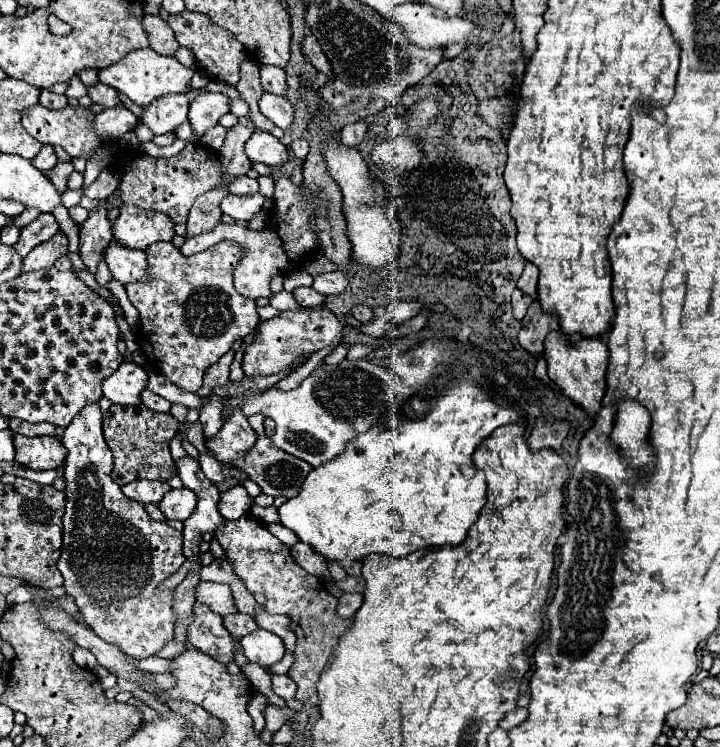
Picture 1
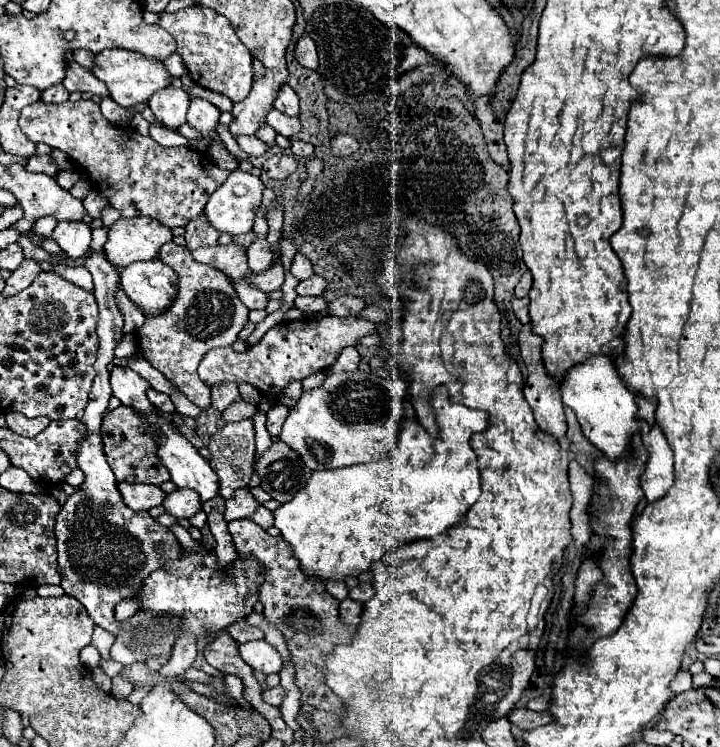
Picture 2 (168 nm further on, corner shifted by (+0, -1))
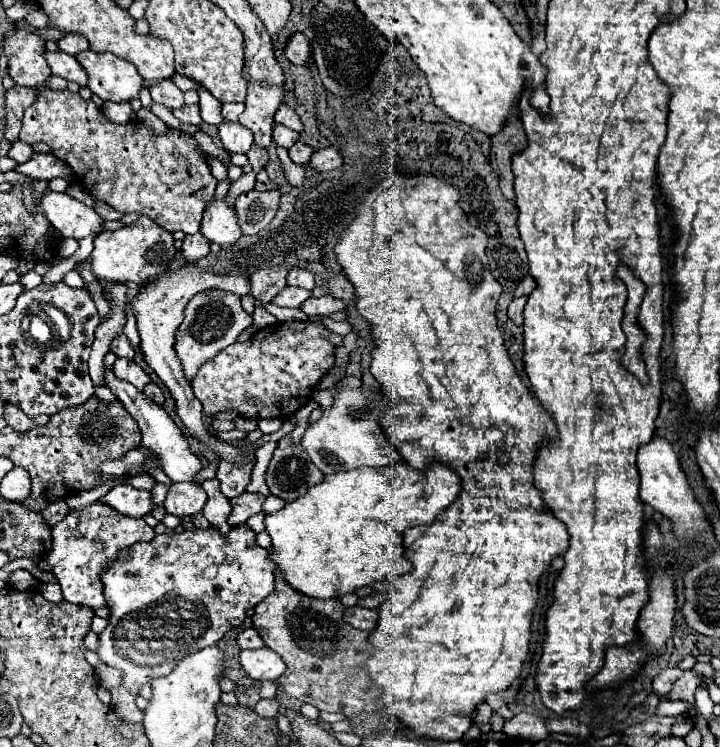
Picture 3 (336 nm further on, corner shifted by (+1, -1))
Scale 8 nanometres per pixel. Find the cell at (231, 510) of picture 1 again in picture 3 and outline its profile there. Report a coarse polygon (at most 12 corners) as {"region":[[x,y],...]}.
{"region":[[245,492],[231,500],[231,526],[245,524],[261,512],[265,496]]}

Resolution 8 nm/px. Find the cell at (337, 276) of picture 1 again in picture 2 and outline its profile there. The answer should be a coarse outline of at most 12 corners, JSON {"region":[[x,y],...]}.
{"region":[[312,276],[296,286],[298,296],[322,296],[324,278]]}

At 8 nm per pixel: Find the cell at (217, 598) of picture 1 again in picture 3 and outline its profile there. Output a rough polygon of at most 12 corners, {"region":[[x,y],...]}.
{"region":[[247,524],[103,572],[97,654],[137,694],[271,594]]}

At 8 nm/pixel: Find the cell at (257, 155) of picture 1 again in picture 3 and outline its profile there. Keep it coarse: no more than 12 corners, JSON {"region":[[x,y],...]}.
{"region":[[223,122],[219,136],[227,152],[247,154],[253,134],[239,122]]}

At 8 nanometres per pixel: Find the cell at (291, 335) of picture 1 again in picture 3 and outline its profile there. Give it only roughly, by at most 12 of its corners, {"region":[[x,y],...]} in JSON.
{"region":[[277,322],[207,360],[203,412],[293,416],[335,364],[331,332]]}

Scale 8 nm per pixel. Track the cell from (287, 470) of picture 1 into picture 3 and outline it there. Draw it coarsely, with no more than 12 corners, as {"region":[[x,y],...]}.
{"region":[[287,434],[265,480],[273,496],[293,502],[323,474]]}

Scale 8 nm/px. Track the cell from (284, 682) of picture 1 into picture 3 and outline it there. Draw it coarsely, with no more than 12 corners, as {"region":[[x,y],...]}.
{"region":[[261,698],[253,710],[265,718],[279,712],[275,698]]}

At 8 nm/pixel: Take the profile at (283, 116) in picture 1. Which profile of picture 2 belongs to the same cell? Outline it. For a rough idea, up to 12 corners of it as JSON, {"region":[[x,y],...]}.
{"region":[[270,110],[266,122],[286,138],[300,132],[300,120]]}

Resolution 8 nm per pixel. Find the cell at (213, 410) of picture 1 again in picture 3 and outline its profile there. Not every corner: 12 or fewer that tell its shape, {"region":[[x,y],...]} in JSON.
{"region":[[125,334],[111,342],[111,352],[117,358],[133,360],[133,352]]}

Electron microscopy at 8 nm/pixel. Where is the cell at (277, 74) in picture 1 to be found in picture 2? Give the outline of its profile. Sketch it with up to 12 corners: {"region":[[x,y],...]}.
{"region":[[288,84],[280,88],[274,108],[298,116],[298,98]]}

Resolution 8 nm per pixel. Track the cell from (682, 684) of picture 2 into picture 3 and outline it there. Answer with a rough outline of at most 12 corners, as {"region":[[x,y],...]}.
{"region":[[665,668],[653,680],[653,692],[669,700],[673,684],[683,674],[681,668]]}

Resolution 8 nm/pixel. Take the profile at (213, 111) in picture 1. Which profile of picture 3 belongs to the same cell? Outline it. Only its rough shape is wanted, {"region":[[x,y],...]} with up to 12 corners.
{"region":[[199,104],[183,106],[173,112],[179,120],[201,124]]}

